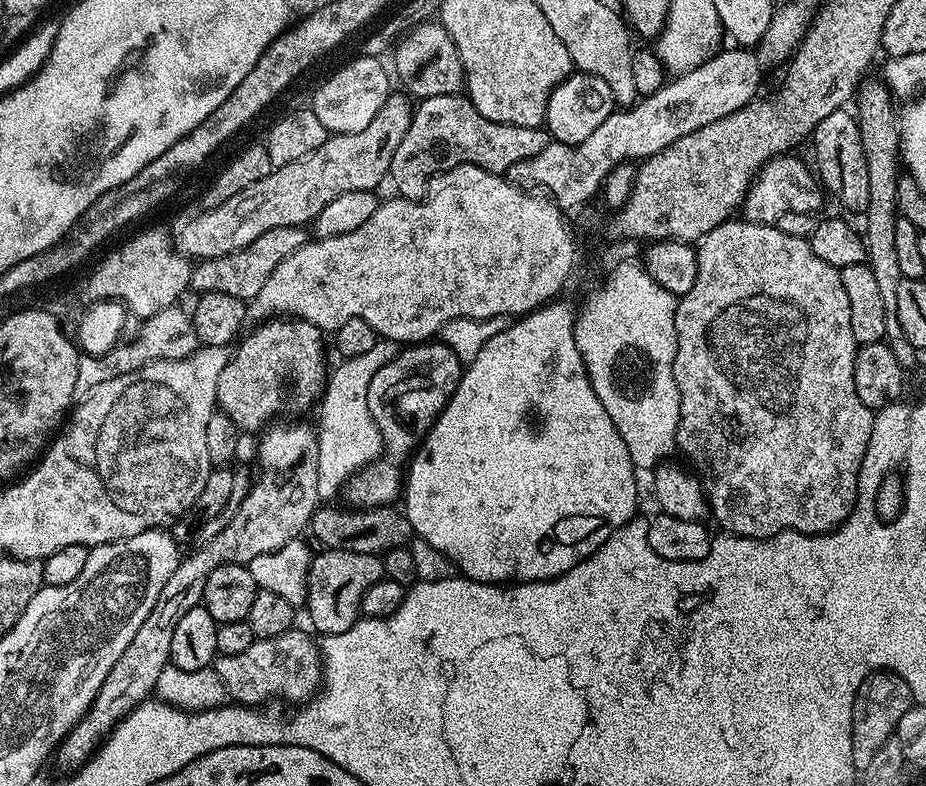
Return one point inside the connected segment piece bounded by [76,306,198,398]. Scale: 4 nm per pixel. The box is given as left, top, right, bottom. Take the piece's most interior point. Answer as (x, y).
(169, 335)

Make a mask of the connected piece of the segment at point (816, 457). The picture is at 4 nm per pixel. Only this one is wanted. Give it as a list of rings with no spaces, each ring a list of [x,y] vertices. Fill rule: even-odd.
[[[731,218],[710,230],[710,234],[703,236],[695,245],[698,274],[694,278],[694,286],[690,286],[686,295],[679,297],[674,318],[674,382],[680,395],[680,417],[674,440],[704,485],[711,519],[716,519],[725,533],[751,540],[761,540],[779,532],[805,532],[807,536],[819,536],[843,524],[856,504],[860,467],[870,442],[874,415],[873,409],[858,398],[858,390],[854,390],[854,358],[858,345],[854,329],[850,326],[850,302],[846,298],[846,289],[842,287],[840,269],[830,266],[830,262],[822,262],[805,237],[803,240],[782,229],[771,224],[754,224],[743,218]]]

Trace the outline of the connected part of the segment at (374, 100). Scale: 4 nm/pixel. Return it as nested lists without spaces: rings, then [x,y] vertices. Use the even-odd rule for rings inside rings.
[[[357,55],[316,90],[310,106],[330,134],[357,133],[378,114],[391,93],[392,83],[380,58]]]

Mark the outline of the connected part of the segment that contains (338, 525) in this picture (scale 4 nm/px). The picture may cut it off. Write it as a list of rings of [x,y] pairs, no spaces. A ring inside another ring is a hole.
[[[336,506],[317,507],[312,515],[310,533],[324,548],[350,550],[354,554],[370,554],[383,557],[384,553],[395,548],[405,547],[413,539],[414,533],[403,511],[396,506],[383,508],[332,508]]]

